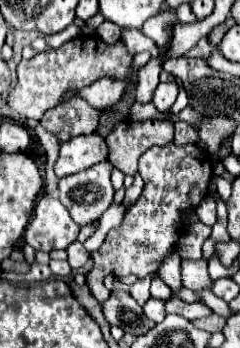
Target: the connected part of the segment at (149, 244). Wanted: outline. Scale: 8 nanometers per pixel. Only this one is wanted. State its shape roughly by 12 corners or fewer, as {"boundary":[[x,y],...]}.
{"boundary":[[152,146],[146,182],[122,224],[90,254],[98,302],[106,276],[154,274],[180,288],[182,214],[208,194],[208,152]]}

